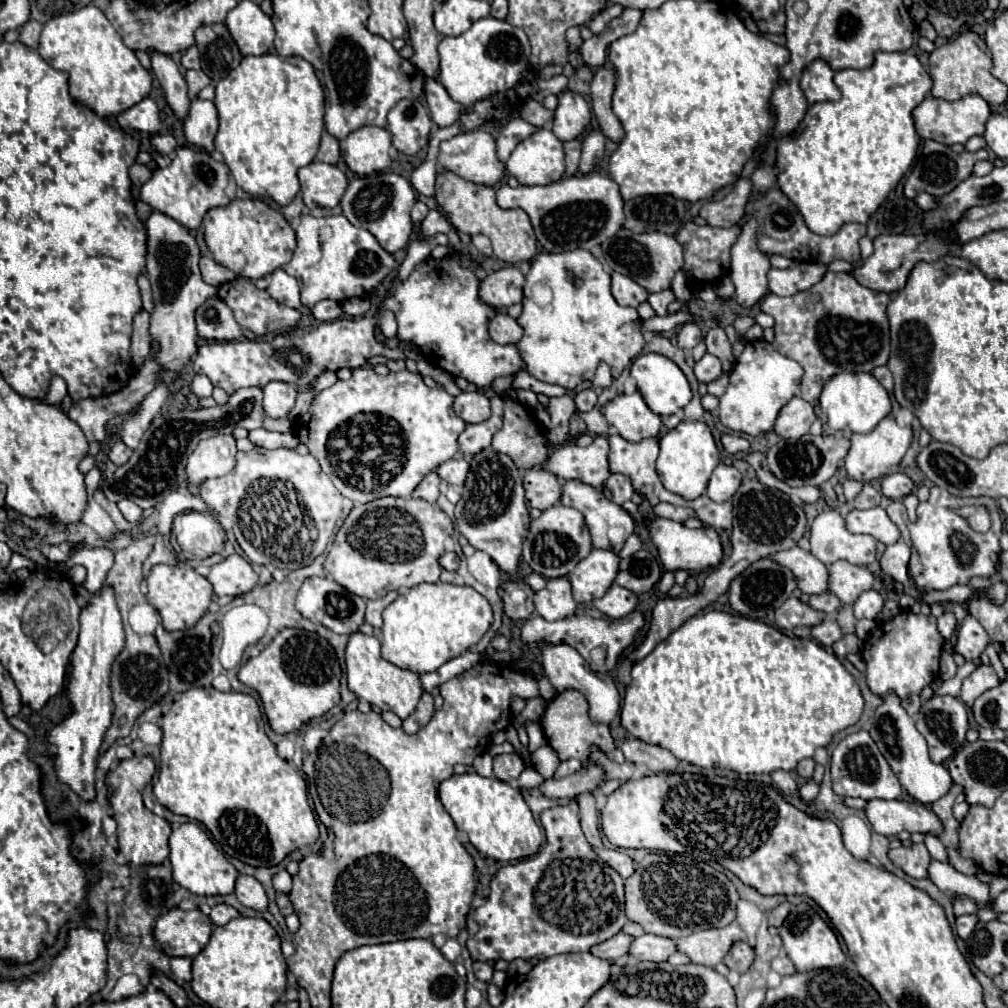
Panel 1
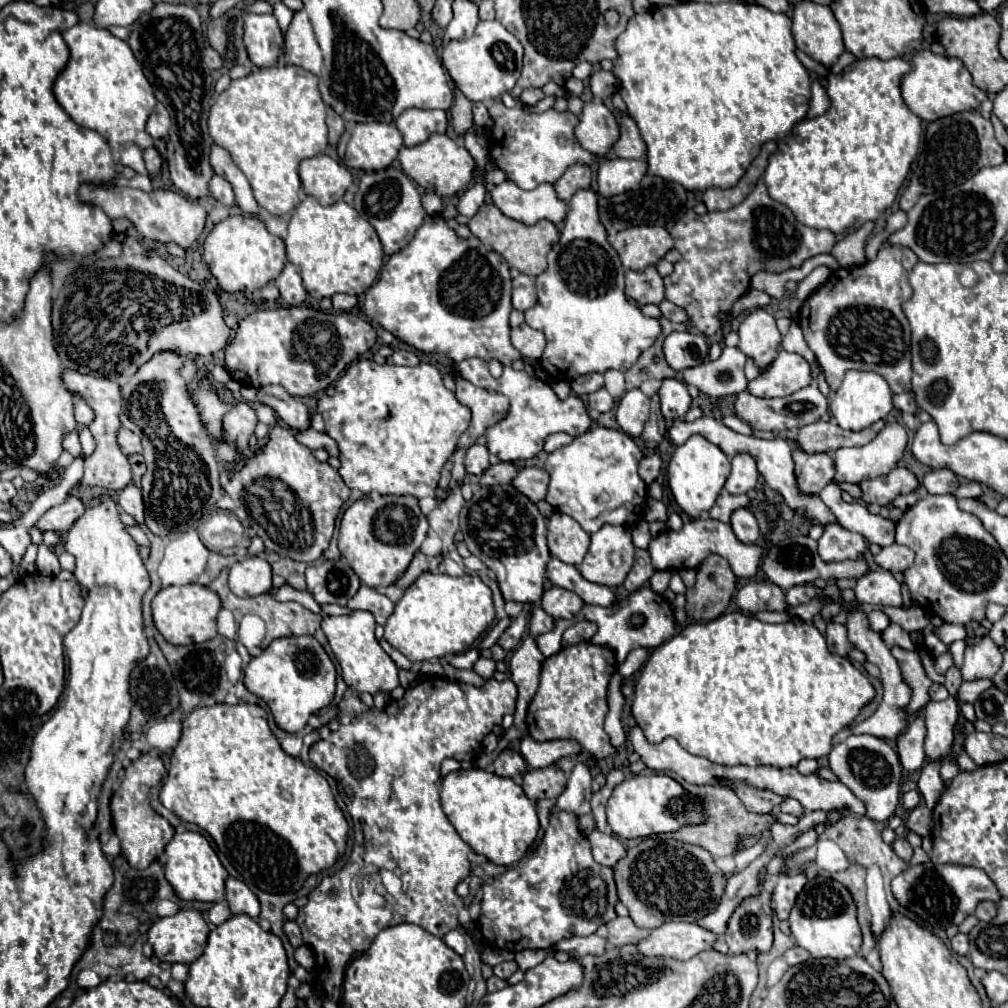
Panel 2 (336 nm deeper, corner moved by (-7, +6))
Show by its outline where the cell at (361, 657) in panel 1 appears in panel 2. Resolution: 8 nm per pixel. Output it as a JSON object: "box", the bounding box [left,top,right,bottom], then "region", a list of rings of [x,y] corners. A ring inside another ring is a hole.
{"box":[321,610,399,692],"region":[[[355,610],[351,616],[325,616],[321,628],[329,640],[329,646],[341,666],[341,676],[349,688],[357,692],[391,692],[399,686],[399,668],[397,664],[385,654],[375,638],[375,620],[371,612]]]}

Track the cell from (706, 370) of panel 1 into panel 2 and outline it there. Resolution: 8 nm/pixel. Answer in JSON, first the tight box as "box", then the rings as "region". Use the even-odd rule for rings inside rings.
{"box":[683,348,747,398],"region":[[[723,348],[717,360],[705,360],[701,366],[687,368],[683,380],[711,398],[735,396],[747,388],[743,366],[745,354],[739,348]]]}

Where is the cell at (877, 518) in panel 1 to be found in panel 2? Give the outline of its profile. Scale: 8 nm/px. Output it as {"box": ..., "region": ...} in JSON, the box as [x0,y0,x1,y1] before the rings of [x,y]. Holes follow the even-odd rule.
{"box":[819,482,895,546],"region":[[[835,482],[827,484],[819,492],[819,498],[825,502],[825,506],[829,506],[843,528],[863,534],[869,544],[889,546],[895,542],[895,522],[879,514],[871,514],[861,502],[843,502],[843,498],[839,496],[839,486]]]}

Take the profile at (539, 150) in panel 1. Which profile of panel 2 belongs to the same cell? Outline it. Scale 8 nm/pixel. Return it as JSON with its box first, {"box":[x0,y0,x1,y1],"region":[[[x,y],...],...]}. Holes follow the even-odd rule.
{"box":[489,100,593,190],"region":[[[497,100],[489,106],[489,114],[495,120],[489,134],[489,152],[495,164],[505,170],[507,178],[523,190],[533,190],[543,182],[555,184],[571,164],[593,162],[593,154],[583,150],[573,134],[579,118],[571,112],[557,112],[551,108],[543,114],[527,114],[521,102],[515,108],[505,108],[503,102]]]}

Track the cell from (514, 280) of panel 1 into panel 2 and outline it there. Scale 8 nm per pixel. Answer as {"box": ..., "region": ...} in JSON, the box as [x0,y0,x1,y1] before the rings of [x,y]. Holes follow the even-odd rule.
{"box":[513,274,537,312],"region":[[[519,274],[517,278],[513,278],[513,308],[525,312],[535,302],[537,302],[535,278],[527,274]]]}

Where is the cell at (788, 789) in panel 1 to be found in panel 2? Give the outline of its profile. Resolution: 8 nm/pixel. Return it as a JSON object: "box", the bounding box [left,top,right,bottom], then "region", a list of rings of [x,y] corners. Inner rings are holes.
{"box":[779,798,803,816],"region":[[[785,798],[779,806],[781,812],[787,812],[787,814],[795,814],[795,816],[803,816],[803,808],[801,804],[795,800],[795,798]]]}

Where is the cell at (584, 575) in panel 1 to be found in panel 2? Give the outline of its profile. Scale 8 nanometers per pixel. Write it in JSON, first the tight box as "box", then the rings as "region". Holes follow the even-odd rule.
{"box":[579,524,635,588],"region":[[[605,524],[599,532],[591,534],[591,544],[579,572],[585,580],[609,588],[621,586],[633,566],[635,546],[631,532],[623,526]]]}

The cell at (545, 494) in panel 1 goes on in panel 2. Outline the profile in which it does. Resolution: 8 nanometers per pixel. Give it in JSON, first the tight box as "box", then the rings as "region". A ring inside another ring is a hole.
{"box":[513,466,549,502],"region":[[[527,466],[521,468],[521,472],[513,478],[513,486],[523,492],[531,502],[539,502],[545,498],[547,494],[547,486],[549,486],[549,474],[543,468],[537,466]]]}

